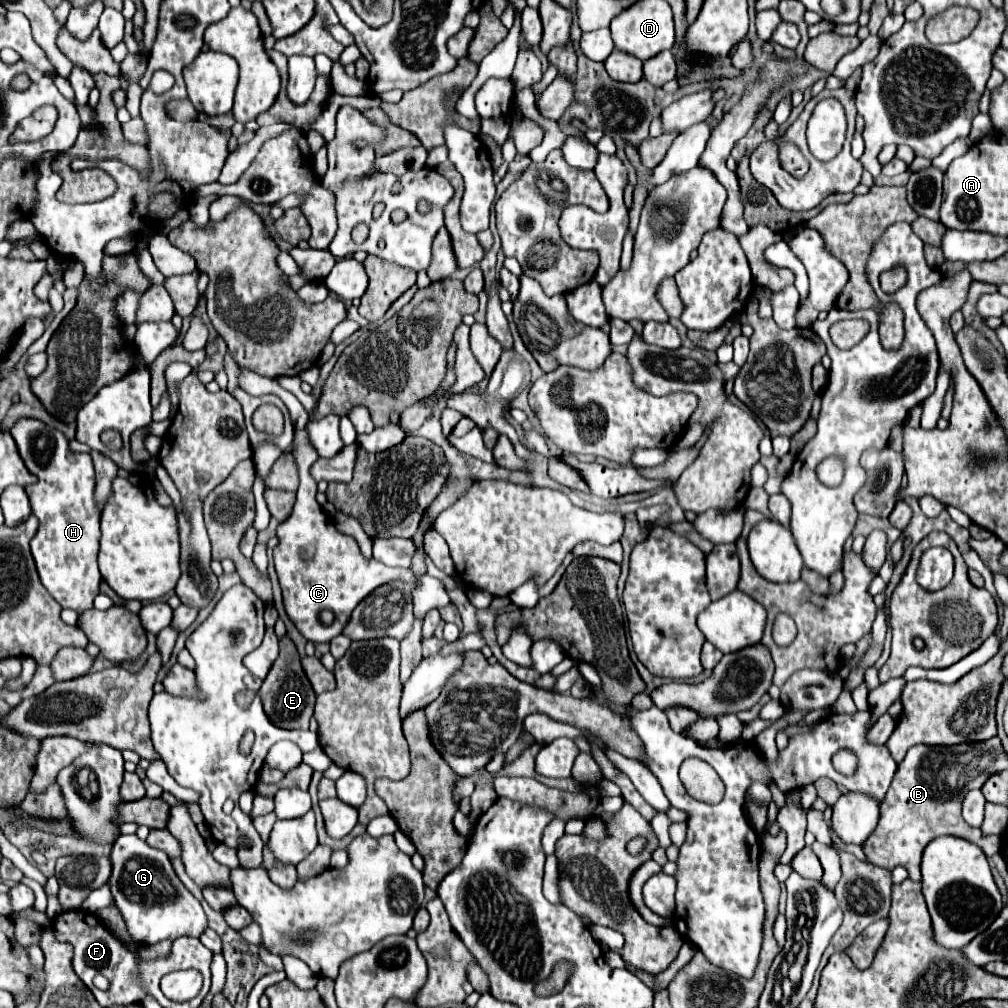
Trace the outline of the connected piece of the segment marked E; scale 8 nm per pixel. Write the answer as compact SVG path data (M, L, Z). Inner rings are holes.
M280 648L280 654L276 662L272 664L268 676L264 678L264 684L260 688L260 698L264 702L264 710L268 718L280 726L280 728L300 728L308 730L310 718L314 714L314 702L316 694L312 690L312 684L304 676L304 668L300 664L300 656L296 654L296 648Z

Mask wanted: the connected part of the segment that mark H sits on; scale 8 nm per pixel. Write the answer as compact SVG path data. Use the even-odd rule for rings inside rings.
M18 420L10 434L16 440L26 468L38 478L26 492L32 512L40 520L40 528L30 542L40 582L62 608L72 608L82 614L92 608L102 578L98 570L100 506L94 498L96 472L92 458L90 454L70 452L68 438L40 420Z

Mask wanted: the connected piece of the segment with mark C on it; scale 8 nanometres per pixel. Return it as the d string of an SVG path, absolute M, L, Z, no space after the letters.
M296 430L292 456L298 464L300 472L300 486L296 492L296 504L292 514L278 524L276 536L278 546L274 548L274 566L280 580L284 608L296 628L302 632L304 638L318 642L330 642L334 636L342 634L344 626L350 620L352 610L376 588L388 584L392 580L404 580L412 584L412 598L418 610L418 616L424 616L432 608L448 606L448 594L440 580L424 574L412 576L410 568L390 568L380 564L374 558L364 558L358 542L352 536L340 534L334 524L330 522L328 514L316 502L316 482L310 476L310 466L318 460L316 448L308 440L308 432Z

